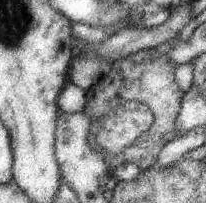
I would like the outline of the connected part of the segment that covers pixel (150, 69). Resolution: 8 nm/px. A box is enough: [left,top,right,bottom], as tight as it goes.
[85,49,182,171]

